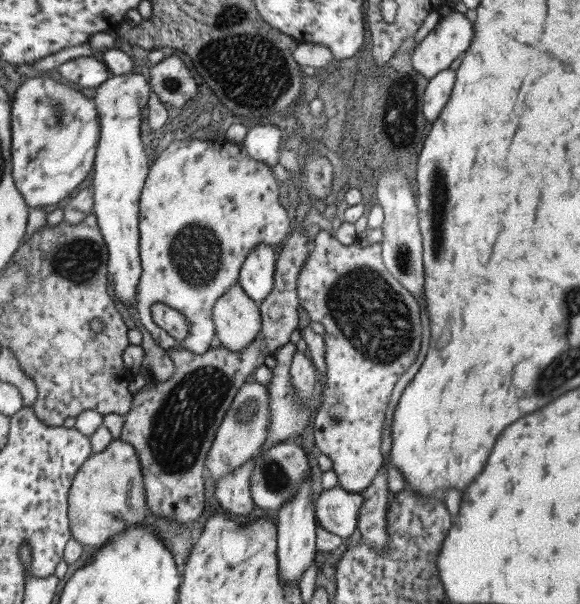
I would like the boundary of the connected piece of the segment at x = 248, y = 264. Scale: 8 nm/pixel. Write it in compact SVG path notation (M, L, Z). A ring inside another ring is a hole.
M257 244L249 250L241 263L237 285L256 304L263 300L273 288L273 273L276 251L269 246Z

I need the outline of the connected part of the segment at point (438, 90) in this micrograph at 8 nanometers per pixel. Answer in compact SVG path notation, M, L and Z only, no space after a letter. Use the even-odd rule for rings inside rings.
M451 69L440 70L428 80L422 98L422 114L426 122L433 123L439 117L448 102L454 80L454 71Z

